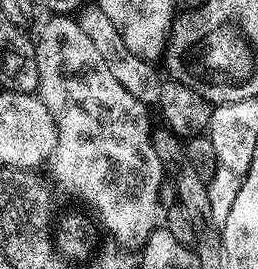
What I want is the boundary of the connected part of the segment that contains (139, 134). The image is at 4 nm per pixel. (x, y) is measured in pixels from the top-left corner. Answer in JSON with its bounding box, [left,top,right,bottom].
[35,16,165,251]

